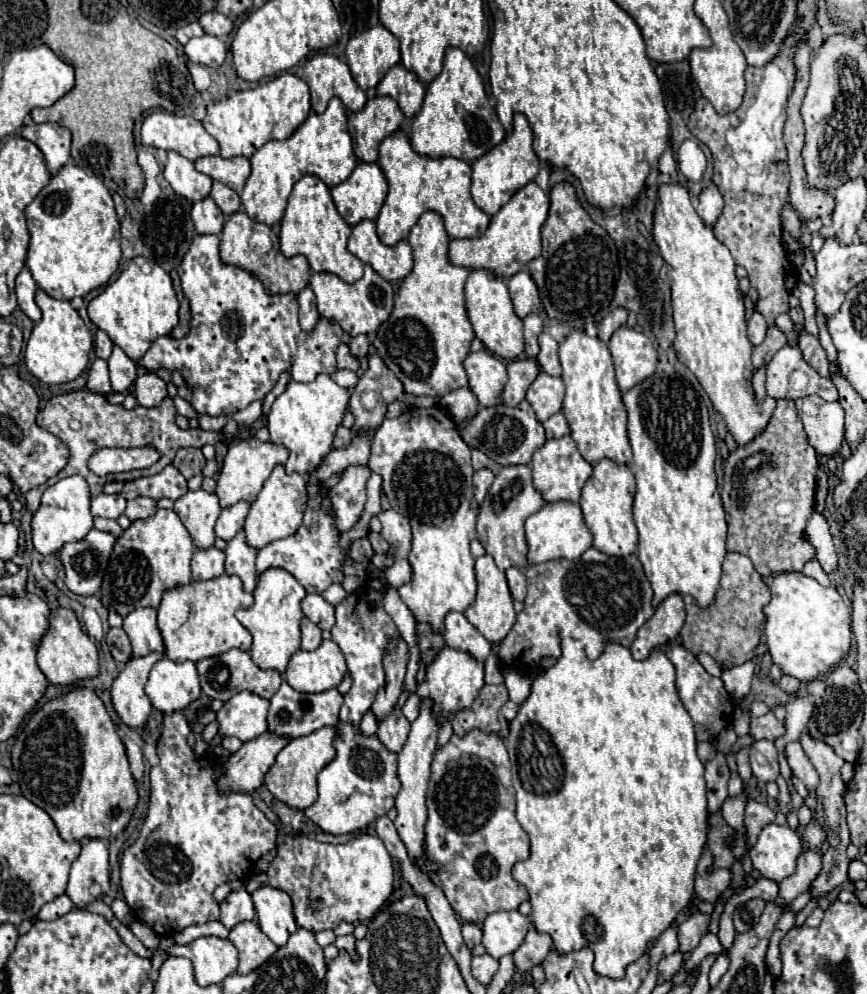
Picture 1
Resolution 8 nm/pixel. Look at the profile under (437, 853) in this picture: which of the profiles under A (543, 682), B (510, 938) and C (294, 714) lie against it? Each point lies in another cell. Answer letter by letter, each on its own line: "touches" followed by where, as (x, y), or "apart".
A: touches (517, 822)
B: touches (497, 911)
C: apart

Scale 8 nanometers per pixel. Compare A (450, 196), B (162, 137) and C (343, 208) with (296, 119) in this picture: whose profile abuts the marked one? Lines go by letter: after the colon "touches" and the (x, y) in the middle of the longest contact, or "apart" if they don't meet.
A: apart
B: touches (211, 136)
C: apart

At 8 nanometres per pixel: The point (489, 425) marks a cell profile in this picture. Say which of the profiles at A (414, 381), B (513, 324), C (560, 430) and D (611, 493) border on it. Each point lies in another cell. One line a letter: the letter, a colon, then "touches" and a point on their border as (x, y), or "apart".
A: apart
B: apart
C: touches (544, 431)
D: apart

